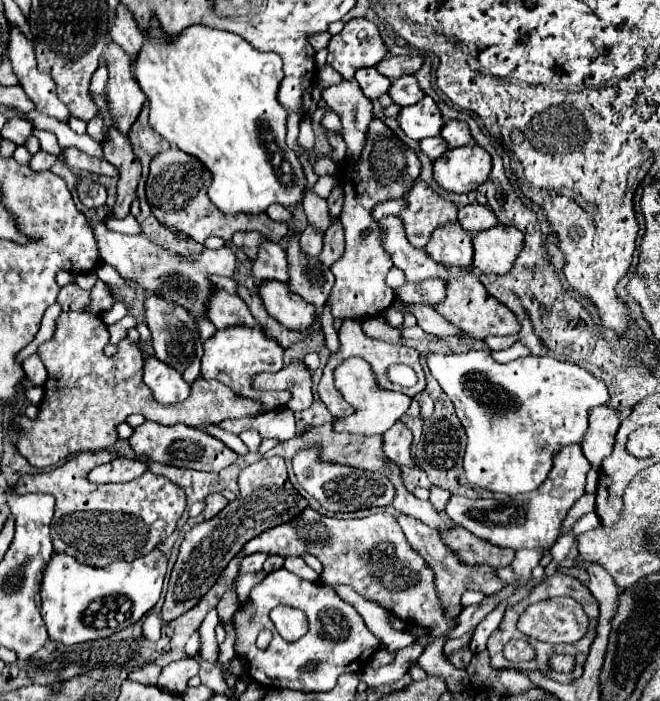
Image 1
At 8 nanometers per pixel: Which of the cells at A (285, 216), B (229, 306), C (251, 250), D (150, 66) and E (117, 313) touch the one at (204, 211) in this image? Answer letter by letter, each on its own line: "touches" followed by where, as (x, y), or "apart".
A: touches (274, 220)
B: apart
C: touches (250, 230)
D: touches (210, 184)
E: apart

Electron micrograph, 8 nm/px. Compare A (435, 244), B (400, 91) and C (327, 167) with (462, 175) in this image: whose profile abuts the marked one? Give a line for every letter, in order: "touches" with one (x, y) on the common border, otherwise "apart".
A: apart
B: apart
C: apart

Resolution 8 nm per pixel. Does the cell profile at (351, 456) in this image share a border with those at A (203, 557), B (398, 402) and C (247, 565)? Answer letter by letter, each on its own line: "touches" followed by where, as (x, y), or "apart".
A: touches (273, 456)
B: touches (353, 433)
C: apart

